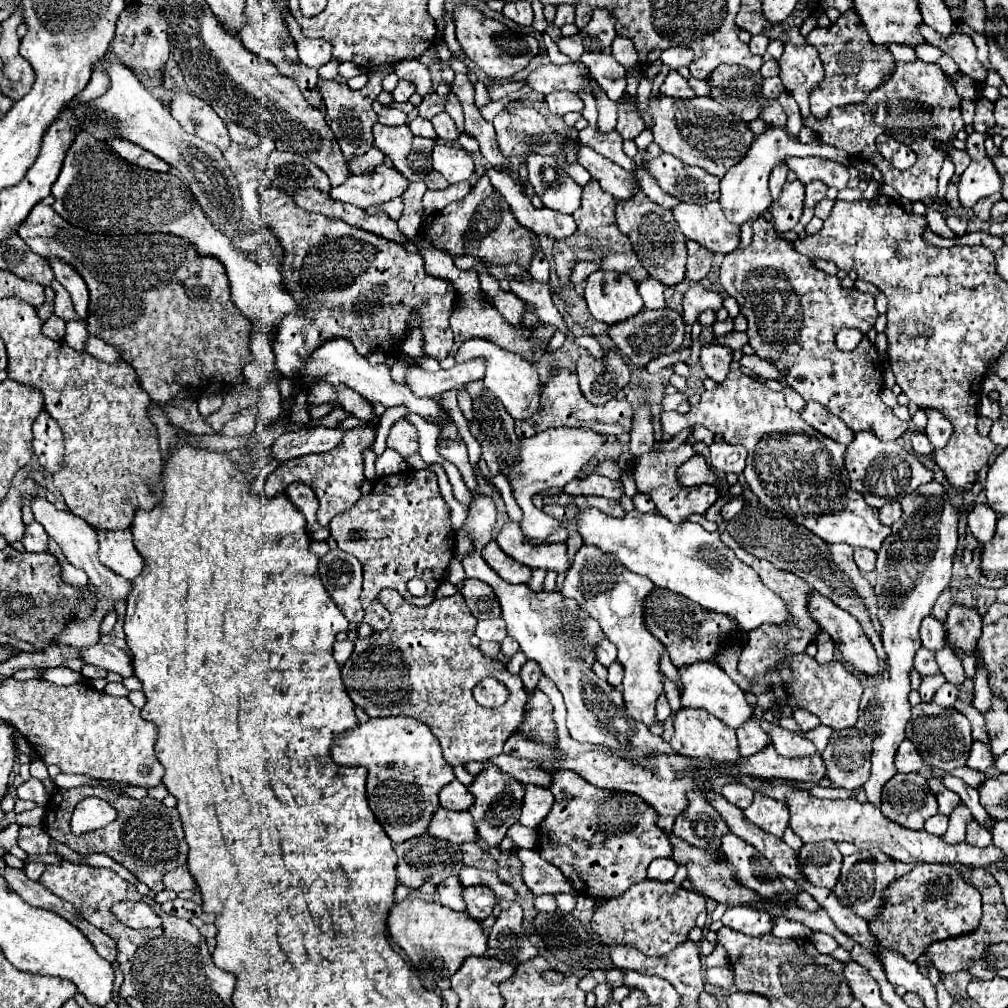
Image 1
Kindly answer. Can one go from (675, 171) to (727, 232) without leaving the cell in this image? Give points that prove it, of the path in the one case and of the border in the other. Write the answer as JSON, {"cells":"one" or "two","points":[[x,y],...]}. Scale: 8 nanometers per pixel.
{"cells":"two","points":[[677,201],[685,203],[696,203],[697,205],[707,205],[707,203],[710,203],[711,201],[719,200]]}

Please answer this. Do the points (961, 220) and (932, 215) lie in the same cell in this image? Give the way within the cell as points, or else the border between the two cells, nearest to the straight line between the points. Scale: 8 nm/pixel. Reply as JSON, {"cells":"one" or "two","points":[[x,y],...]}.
{"cells":"two","points":[[946,219],[949,229],[951,229],[951,231],[953,231],[953,233],[956,233],[957,235]]}

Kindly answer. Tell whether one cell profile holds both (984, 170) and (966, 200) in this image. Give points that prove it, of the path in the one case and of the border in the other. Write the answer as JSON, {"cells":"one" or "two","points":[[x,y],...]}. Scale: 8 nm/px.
{"cells":"one","points":[[967,199]]}

